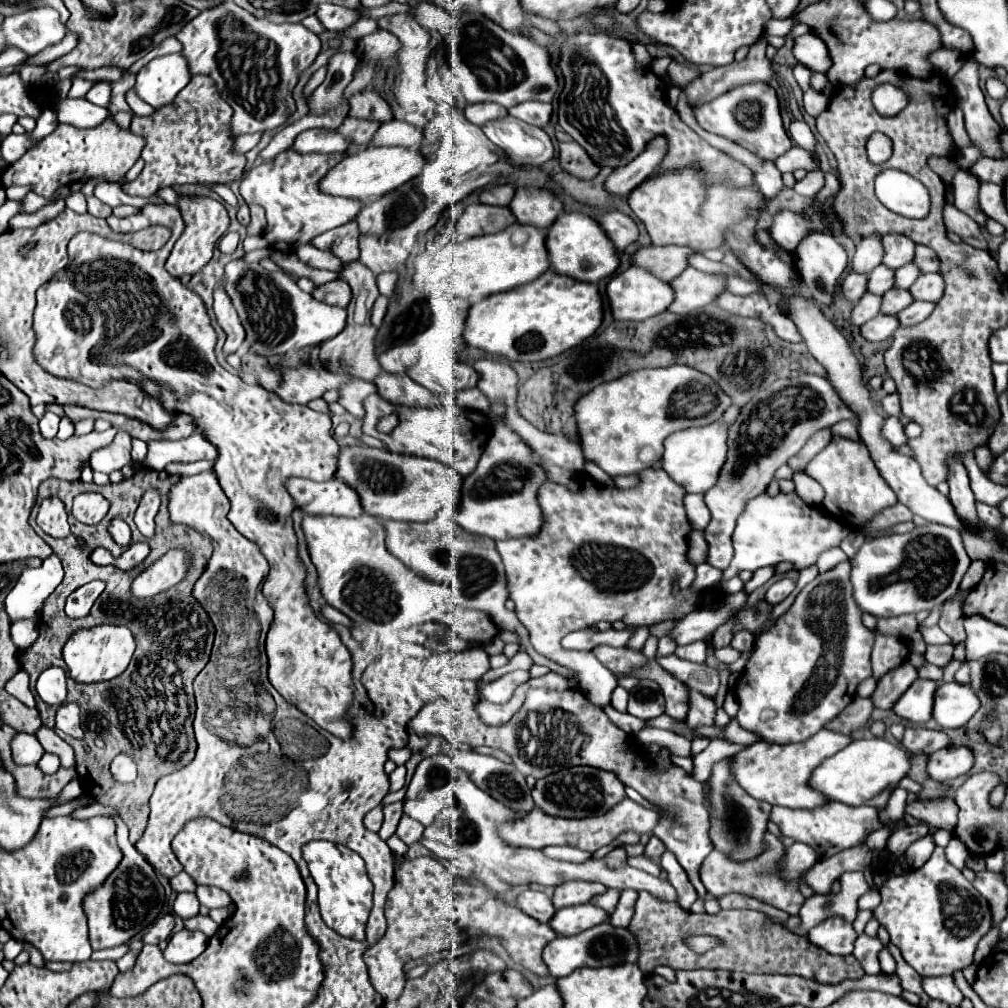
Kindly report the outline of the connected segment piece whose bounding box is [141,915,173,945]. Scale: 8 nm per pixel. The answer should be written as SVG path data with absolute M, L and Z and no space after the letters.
M165 915L165 917L157 919L157 921L151 925L151 929L141 937L141 941L143 941L143 943L153 943L153 945L157 945L159 941L163 941L163 939L167 939L167 937L171 935L171 929L173 929L173 917L171 917L171 915Z

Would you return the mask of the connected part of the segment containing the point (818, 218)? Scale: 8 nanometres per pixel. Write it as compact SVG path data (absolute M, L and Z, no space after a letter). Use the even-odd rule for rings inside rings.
M833 173L825 175L825 185L813 199L813 205L805 209L805 213L781 211L773 217L769 233L773 241L783 247L787 253L795 253L797 245L813 231L827 233L829 221L825 217L825 203L839 191L839 181Z

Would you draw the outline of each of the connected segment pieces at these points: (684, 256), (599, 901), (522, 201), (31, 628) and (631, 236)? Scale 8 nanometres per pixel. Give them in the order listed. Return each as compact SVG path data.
M667 245L667 247L643 247L639 249L631 261L637 267L647 267L649 271L655 271L661 279L675 279L689 267L689 259L695 255L691 247L677 247L677 245Z
M607 889L603 895L597 895L595 899L591 899L593 905L605 907L607 913L613 913L613 911L615 911L617 901L619 901L619 891L617 891L617 889Z
M517 187L513 201L509 203L509 209L517 217L519 223L535 225L539 229L551 227L557 215L563 209L561 199L549 191L539 187Z
M19 619L11 623L11 637L19 649L33 645L37 639L37 623L33 619Z
M621 211L605 213L597 221L607 231L607 235L611 237L611 241L615 243L615 247L617 247L619 253L623 253L625 247L631 245L631 243L635 243L637 237L639 237L639 229L637 229L635 221L629 215L621 213Z

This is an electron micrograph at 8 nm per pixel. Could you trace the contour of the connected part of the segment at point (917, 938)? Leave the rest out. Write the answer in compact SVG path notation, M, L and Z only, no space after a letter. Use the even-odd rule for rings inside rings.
M935 847L931 859L907 875L889 875L881 887L881 905L873 911L887 927L891 943L901 949L903 959L921 975L955 973L973 963L981 937L993 927L989 903L975 887L945 859L943 847Z

